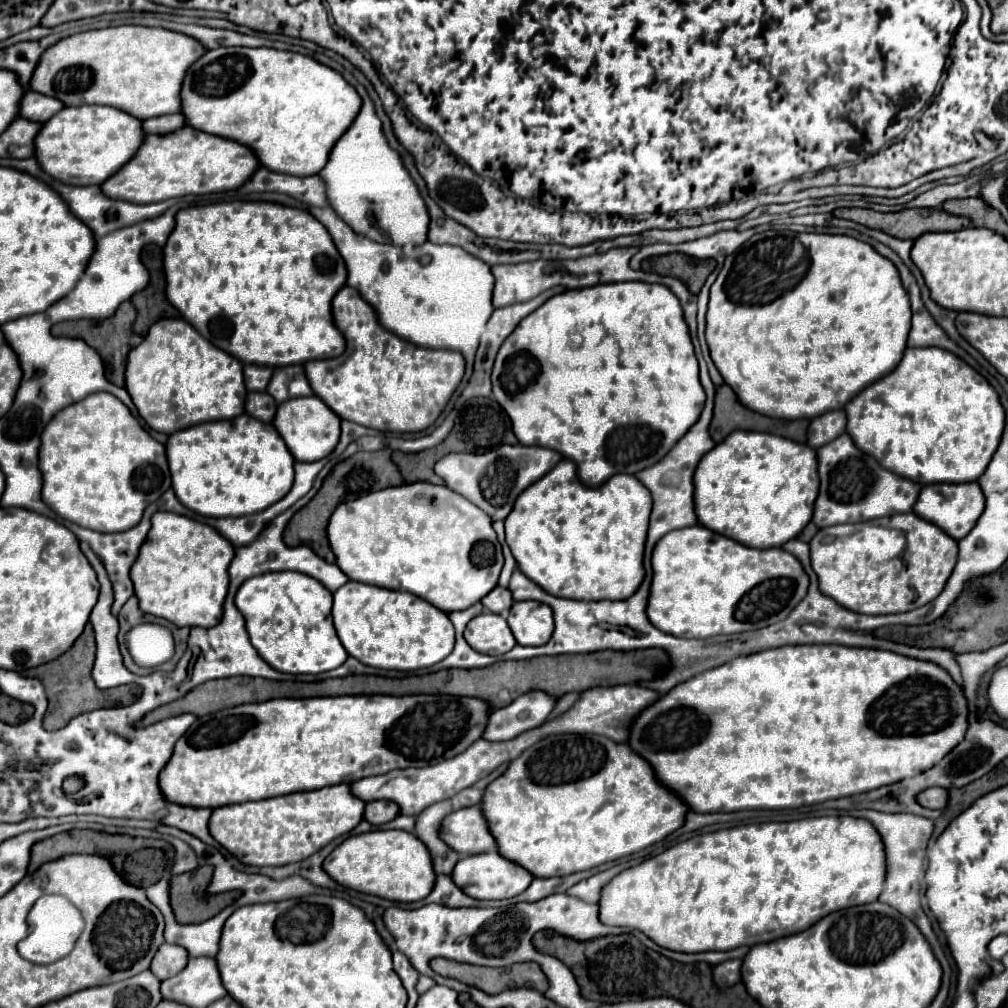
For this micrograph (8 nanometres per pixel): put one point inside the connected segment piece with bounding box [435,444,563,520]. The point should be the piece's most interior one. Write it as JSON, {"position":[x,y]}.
{"position":[492,481]}

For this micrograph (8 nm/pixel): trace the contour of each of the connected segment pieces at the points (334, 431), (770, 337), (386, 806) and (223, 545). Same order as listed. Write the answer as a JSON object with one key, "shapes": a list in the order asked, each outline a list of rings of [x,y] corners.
{"shapes":[[[[317,396],[307,398],[291,398],[277,406],[277,414],[273,420],[273,426],[285,440],[289,452],[299,462],[315,462],[333,452],[333,448],[339,442],[339,422],[341,418],[331,412],[329,406],[323,404]]],[[[767,230],[761,234],[751,236],[741,248],[737,248],[733,254],[725,258],[725,264],[711,286],[711,298],[709,298],[709,310],[707,310],[707,344],[711,352],[711,360],[717,366],[723,380],[733,388],[737,394],[737,400],[763,416],[769,418],[787,418],[787,420],[799,420],[799,418],[815,418],[825,414],[827,410],[843,408],[857,392],[879,380],[881,376],[887,376],[903,358],[903,352],[907,348],[907,334],[909,334],[909,320],[911,320],[911,308],[909,308],[909,296],[905,288],[901,288],[901,278],[897,276],[897,268],[877,254],[869,244],[849,238],[849,236],[829,236],[829,234],[797,234],[797,232],[777,232]]],[[[375,800],[375,802],[365,804],[363,818],[373,826],[381,826],[385,822],[391,822],[395,816],[399,816],[397,804],[389,802],[389,800]]],[[[155,512],[151,518],[151,530],[131,568],[131,582],[135,586],[139,608],[147,614],[165,618],[175,626],[209,628],[219,624],[223,616],[223,600],[227,596],[227,586],[229,586],[227,568],[233,556],[235,556],[235,548],[215,528],[173,512]]]]}

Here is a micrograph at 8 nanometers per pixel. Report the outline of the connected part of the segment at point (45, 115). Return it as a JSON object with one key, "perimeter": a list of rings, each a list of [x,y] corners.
{"perimeter":[[[33,90],[25,92],[25,96],[21,98],[19,104],[19,115],[25,120],[31,120],[31,122],[47,122],[51,116],[55,116],[55,112],[59,112],[63,108],[63,104],[57,100],[57,98],[51,98],[51,96],[43,96],[43,94],[37,94]]]}

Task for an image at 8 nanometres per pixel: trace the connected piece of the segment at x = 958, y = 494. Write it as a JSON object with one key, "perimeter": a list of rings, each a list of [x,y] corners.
{"perimeter":[[[967,482],[967,484],[929,484],[923,486],[913,512],[931,522],[937,524],[945,534],[949,534],[953,540],[961,540],[967,532],[971,532],[971,528],[975,526],[977,518],[981,516],[985,508],[985,496],[979,488],[977,482]]]}

